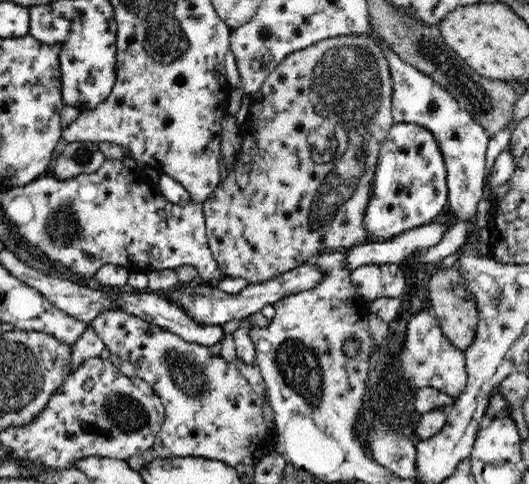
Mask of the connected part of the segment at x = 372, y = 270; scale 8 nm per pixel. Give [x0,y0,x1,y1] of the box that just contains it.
[350,264,406,301]

